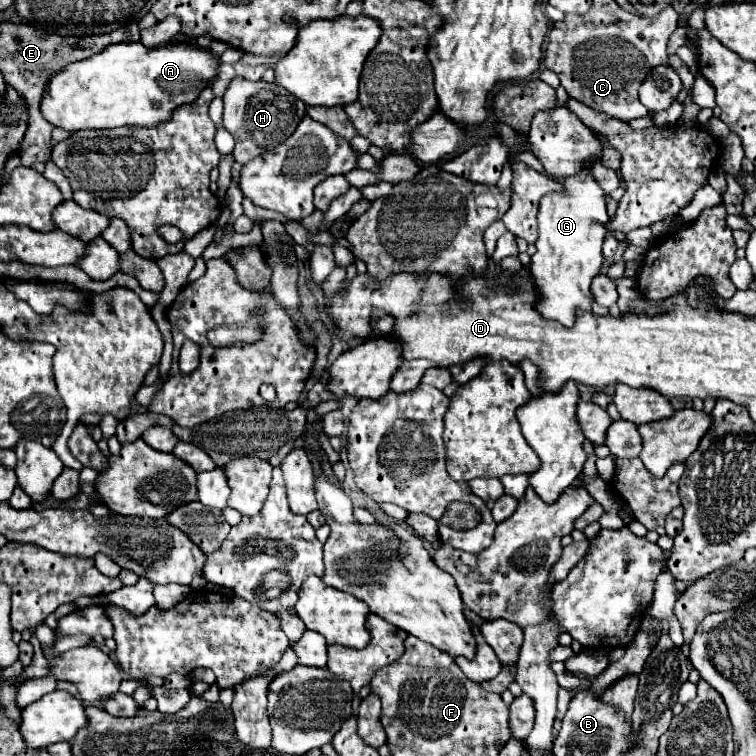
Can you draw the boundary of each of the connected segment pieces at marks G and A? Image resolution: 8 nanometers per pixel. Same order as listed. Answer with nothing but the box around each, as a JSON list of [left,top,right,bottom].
[[529,167,609,327],[41,43,219,133]]

